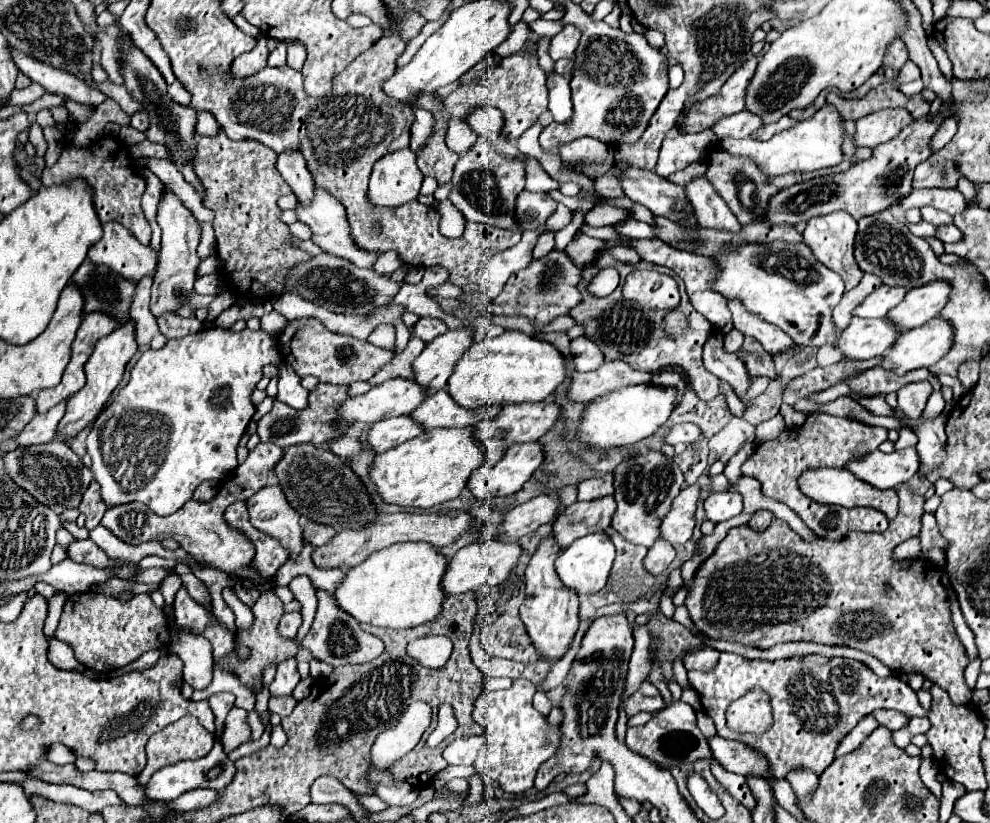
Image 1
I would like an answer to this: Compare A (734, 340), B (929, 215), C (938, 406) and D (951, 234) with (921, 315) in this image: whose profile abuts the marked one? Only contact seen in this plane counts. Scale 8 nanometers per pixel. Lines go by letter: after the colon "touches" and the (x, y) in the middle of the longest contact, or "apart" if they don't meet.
A: apart
B: apart
C: apart
D: apart

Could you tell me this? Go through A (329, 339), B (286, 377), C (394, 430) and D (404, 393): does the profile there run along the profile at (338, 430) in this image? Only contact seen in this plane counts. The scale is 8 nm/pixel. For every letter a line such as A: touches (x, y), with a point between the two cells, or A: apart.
A: touches (334, 384)
B: touches (290, 405)
C: apart
D: touches (339, 412)

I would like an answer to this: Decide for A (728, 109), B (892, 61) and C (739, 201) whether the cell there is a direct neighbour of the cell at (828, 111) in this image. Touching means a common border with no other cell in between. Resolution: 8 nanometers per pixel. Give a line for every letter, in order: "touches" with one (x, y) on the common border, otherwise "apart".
A: apart
B: apart
C: touches (755, 162)

